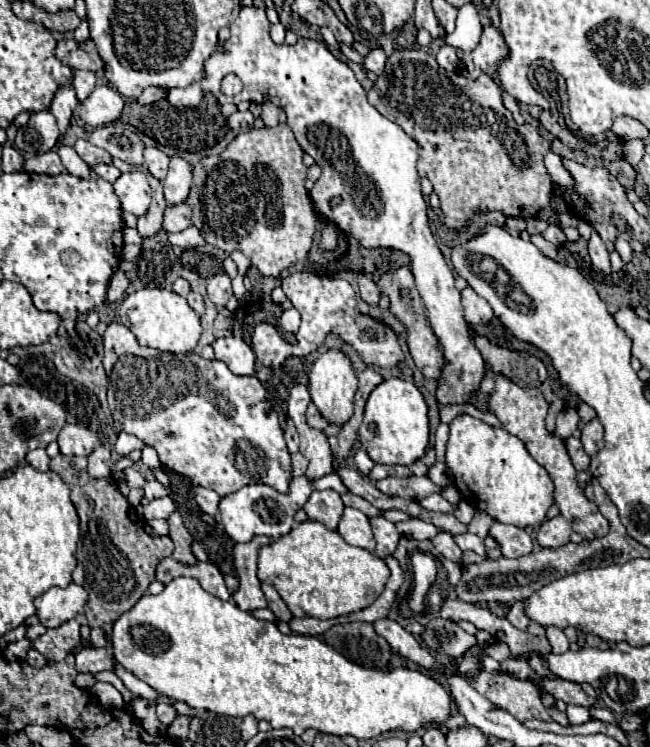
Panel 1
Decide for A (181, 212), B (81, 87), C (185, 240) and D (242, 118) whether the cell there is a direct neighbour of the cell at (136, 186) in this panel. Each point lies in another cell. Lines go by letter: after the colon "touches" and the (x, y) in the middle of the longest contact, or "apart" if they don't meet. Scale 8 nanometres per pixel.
A: apart
B: apart
C: apart
D: apart

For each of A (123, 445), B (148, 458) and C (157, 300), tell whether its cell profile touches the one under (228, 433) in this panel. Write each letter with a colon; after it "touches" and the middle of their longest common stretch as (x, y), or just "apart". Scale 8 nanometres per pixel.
A: touches (135, 435)
B: touches (158, 456)
C: touches (148, 346)

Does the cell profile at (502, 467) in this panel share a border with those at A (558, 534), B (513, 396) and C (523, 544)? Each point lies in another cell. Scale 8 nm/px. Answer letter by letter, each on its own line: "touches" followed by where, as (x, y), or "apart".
A: touches (540, 524)
B: touches (534, 459)
C: touches (509, 524)

